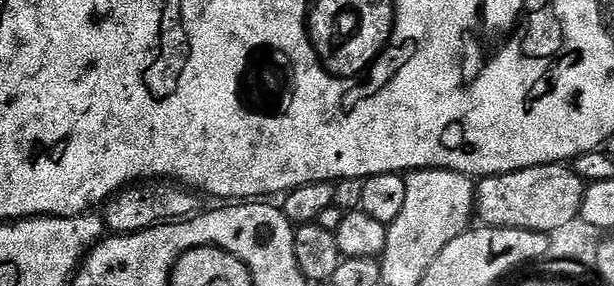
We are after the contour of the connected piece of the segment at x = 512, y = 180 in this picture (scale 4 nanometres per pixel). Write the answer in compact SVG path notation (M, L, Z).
M543 164L510 174L485 176L476 186L475 215L485 228L517 228L549 234L578 219L585 183L571 167Z

